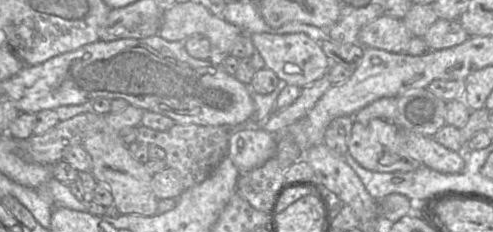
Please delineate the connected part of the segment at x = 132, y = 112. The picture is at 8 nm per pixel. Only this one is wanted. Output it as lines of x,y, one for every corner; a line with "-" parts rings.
129,104
119,113
98,114
98,120
91,123
91,130
85,132
82,147
92,159
91,173
99,183
106,185
112,193
114,205
122,214
152,216
157,213
159,199
152,189
152,177
130,153
128,146
120,139
119,132
127,126
138,127
144,110

